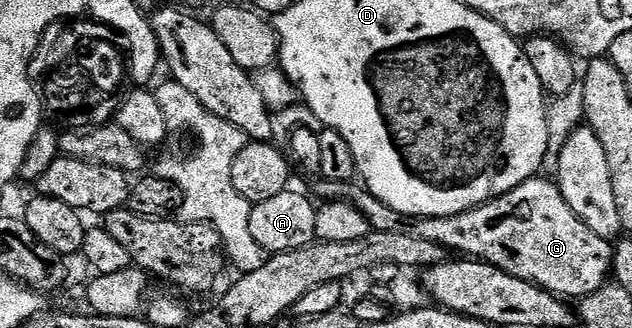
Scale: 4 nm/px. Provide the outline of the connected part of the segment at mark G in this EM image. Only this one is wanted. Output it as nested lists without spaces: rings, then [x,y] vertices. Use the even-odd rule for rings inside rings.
[[[537,175],[531,181],[519,185],[514,191],[453,217],[415,217],[406,215],[402,211],[394,211],[394,207],[386,207],[386,203],[378,200],[360,183],[334,183],[320,179],[317,180],[315,196],[317,198],[320,196],[321,202],[350,202],[354,207],[358,207],[358,211],[362,211],[362,215],[366,215],[366,219],[375,231],[390,231],[438,243],[443,245],[445,250],[452,252],[453,249],[456,252],[453,254],[485,261],[488,265],[498,267],[518,279],[539,285],[540,288],[555,293],[561,299],[588,297],[609,280],[612,273],[613,246],[606,239],[602,239],[602,235],[594,235],[594,231],[590,231],[590,227],[586,227],[586,223],[582,223],[582,219],[574,215],[570,203],[566,203],[555,180],[543,181],[542,178],[543,176]]]

